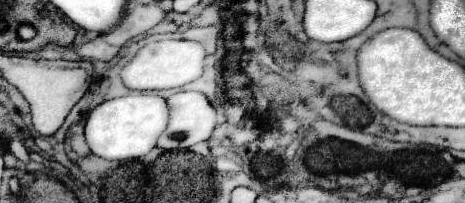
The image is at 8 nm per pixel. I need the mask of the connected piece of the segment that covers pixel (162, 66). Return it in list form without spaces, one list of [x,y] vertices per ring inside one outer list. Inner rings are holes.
[[[159,40],[145,44],[131,62],[127,62],[119,76],[121,82],[131,90],[161,90],[161,88],[179,88],[197,80],[203,74],[205,64],[205,48],[197,42],[187,40]]]

